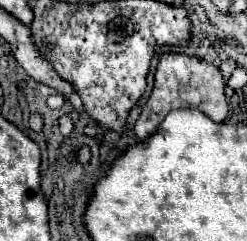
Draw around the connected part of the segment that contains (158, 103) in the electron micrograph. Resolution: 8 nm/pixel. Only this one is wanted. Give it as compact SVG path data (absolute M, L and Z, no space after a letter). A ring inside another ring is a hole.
M167 52L161 54L159 64L157 64L157 72L155 72L155 86L153 92L147 100L147 104L143 106L143 112L135 124L135 134L139 140L151 136L157 126L163 122L163 118L171 112L171 108L183 108L183 106L193 106L197 110L201 110L203 114L207 114L211 120L215 122L223 122L227 116L227 98L225 98L225 80L223 74L217 66L197 58L197 56L189 56L189 54L181 54L181 52ZM181 94L189 94L189 104L181 100Z

